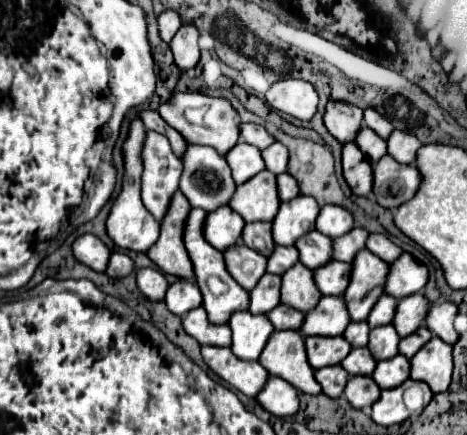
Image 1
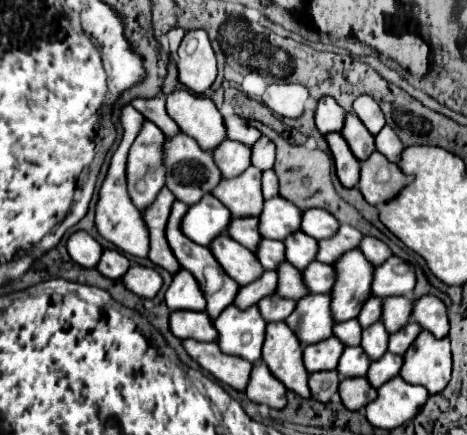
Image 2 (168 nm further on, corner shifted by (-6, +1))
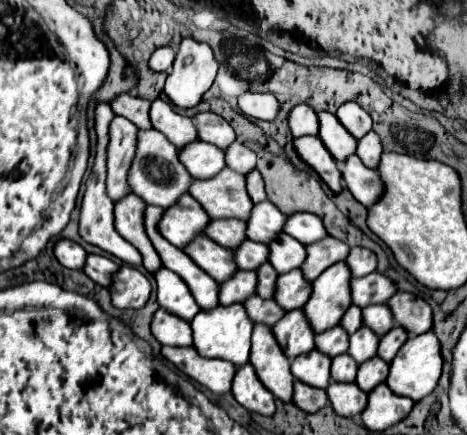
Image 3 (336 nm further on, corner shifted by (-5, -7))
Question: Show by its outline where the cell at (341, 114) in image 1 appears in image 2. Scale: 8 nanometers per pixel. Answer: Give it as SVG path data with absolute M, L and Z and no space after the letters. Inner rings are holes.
M322 96L316 104L314 110L314 122L316 128L326 134L326 132L340 132L340 128L344 126L344 108L340 108L334 98L330 96Z

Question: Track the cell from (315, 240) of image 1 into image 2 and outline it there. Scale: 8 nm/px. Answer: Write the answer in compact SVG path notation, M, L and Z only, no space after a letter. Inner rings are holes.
M294 232L292 236L288 236L288 240L284 240L284 244L286 244L286 260L288 262L292 260L290 264L294 264L300 270L304 270L316 258L318 242L304 232Z

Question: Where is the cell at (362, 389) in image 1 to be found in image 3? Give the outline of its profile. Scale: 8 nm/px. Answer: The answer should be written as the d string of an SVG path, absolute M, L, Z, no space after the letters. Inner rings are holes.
M331 382L327 386L327 396L335 414L339 416L355 416L361 414L367 406L367 394L357 384L339 384Z

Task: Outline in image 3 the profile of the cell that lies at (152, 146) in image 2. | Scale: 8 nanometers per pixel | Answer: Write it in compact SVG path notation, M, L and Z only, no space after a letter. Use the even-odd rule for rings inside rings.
M117 116L111 124L111 148L107 156L107 192L113 202L119 202L121 198L131 194L127 176L137 152L137 134L139 128L123 116Z

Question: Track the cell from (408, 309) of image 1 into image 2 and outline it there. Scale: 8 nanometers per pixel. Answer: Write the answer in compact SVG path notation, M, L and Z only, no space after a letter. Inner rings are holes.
M402 296L382 298L382 316L380 316L380 322L384 322L388 332L400 330L408 322L410 316L412 316L412 300L402 298Z

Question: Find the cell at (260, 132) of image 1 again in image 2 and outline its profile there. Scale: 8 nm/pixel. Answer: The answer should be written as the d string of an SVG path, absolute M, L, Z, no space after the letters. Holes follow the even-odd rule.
M236 114L224 116L224 128L228 132L228 140L236 140L246 146L252 146L262 136L256 128L248 126L248 122L240 120L240 116L236 116Z

